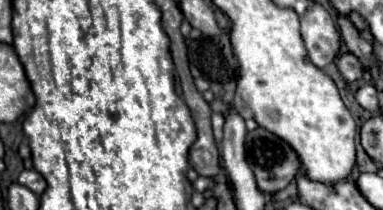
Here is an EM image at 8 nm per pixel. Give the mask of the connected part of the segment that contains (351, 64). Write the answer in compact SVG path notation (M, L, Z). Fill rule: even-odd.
M338 54L338 70L346 80L360 80L362 78L362 64L352 54Z

